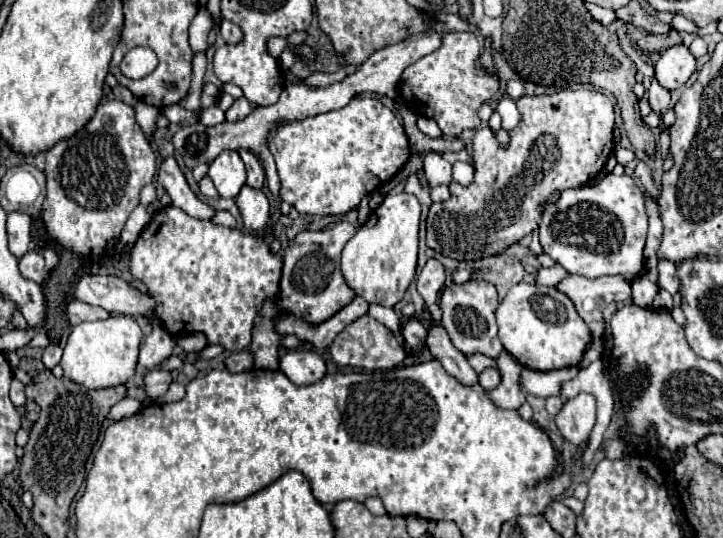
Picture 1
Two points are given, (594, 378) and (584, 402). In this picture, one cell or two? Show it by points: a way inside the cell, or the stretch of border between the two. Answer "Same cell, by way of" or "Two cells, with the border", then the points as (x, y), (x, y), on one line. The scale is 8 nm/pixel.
Two cells, with the border (563, 402), (583, 392), (591, 393), (596, 397), (597, 422), (592, 430), (589, 442), (584, 446)

